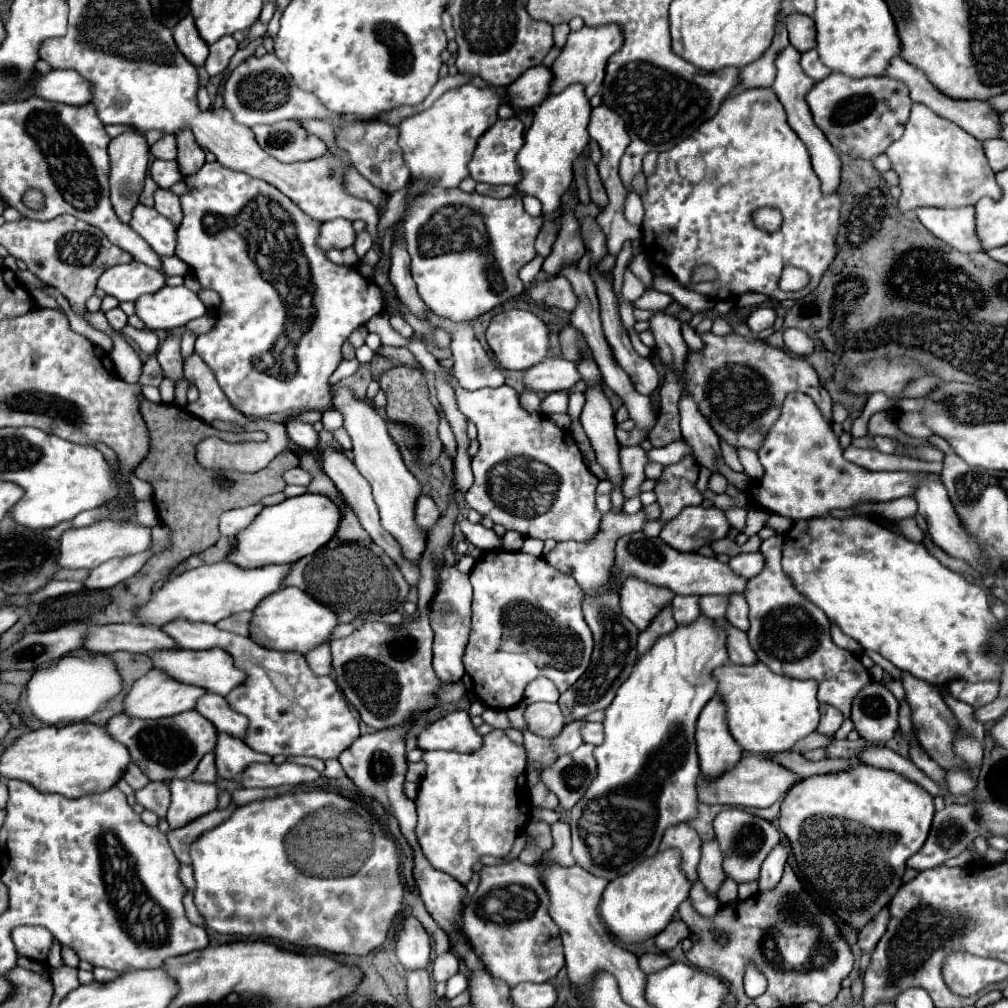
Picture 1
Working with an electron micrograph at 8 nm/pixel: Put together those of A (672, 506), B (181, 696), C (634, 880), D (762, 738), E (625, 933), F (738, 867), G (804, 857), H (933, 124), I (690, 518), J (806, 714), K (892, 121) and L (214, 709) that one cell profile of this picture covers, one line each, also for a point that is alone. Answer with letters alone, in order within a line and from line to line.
A
B
C E
D J
F
G
H
I
K
L

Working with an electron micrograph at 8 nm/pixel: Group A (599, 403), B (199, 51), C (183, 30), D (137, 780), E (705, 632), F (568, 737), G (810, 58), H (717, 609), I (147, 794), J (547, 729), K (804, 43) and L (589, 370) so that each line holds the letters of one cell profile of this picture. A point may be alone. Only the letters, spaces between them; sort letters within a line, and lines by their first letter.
A L
B C
D
E
F
G
H
I
J
K

